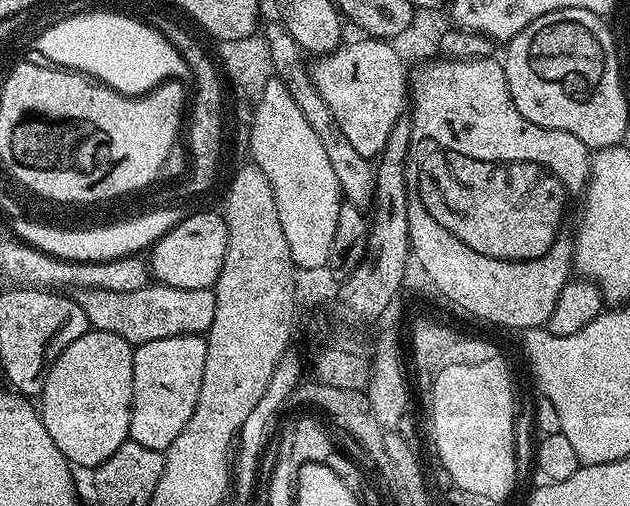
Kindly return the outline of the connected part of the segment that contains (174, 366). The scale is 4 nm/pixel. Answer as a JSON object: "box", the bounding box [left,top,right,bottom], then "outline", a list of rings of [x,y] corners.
{"box":[129,335,205,452],"outline":[[[205,335],[156,338],[134,348],[129,439],[157,452],[165,452],[168,446],[172,446],[172,442],[176,442],[176,434],[180,434],[180,430],[188,426],[188,418],[192,418],[192,410],[196,410],[196,398],[200,398],[200,382],[204,378],[205,357]]]}

